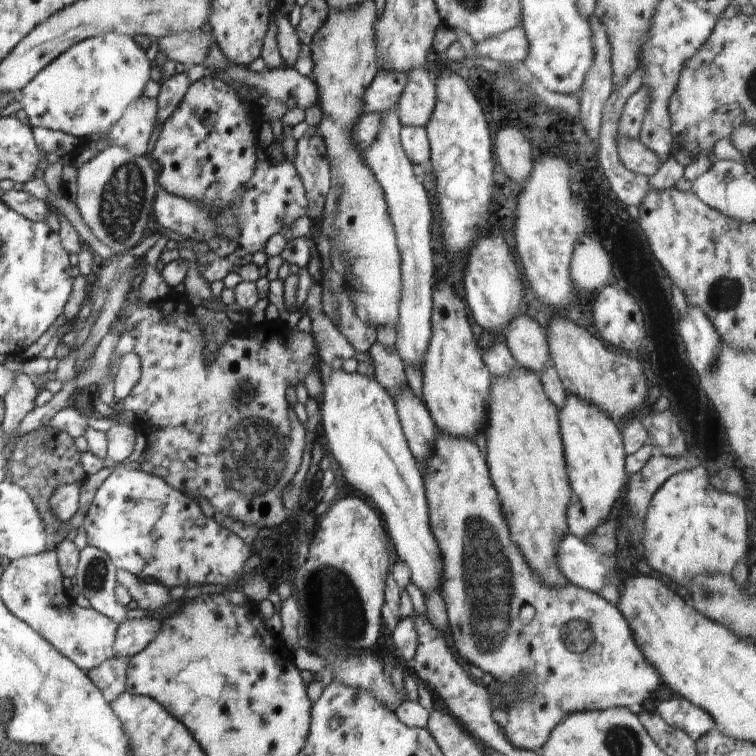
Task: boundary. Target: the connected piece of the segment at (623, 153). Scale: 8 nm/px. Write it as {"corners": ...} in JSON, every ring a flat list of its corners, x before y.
{"corners":[[617,136,617,151,623,165,632,172,651,177,661,165,659,156,646,148,639,139]]}

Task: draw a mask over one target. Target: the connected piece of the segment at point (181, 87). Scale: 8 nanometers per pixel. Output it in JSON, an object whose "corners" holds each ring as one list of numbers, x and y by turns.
{"corners":[[186,71,175,73,170,78,160,82,160,92,157,96,158,114,156,124,163,124,167,118,178,108,191,84,188,82]]}

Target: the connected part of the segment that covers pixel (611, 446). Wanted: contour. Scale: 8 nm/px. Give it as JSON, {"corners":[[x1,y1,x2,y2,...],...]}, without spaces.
{"corners":[[567,393,558,412,568,484,572,489,567,506,567,532,583,540,612,514,615,502,622,499,628,480,624,465,629,449,623,444,615,422,587,400]]}

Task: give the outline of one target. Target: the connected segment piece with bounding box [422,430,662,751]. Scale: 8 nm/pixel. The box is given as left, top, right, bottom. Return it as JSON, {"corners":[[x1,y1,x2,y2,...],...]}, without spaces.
{"corners":[[438,430,434,441,434,448,431,457,423,466,424,494,427,498,428,512,432,534,437,542,439,553,441,554,442,574,441,585,439,586,440,596,443,598,447,608,448,624,450,635,453,638,453,645,456,646,458,654,462,658,466,658,470,664,478,666,482,672,488,672,490,676,494,676,496,680,504,682,517,683,520,688,515,699,509,704,507,710,508,722,505,726,505,735,507,739,519,749,540,750,540,747,548,740,552,729,563,719,565,715,569,715,578,711,595,711,604,710,610,707,628,708,638,716,642,712,641,703,650,695,651,692,657,690,662,685,658,671,645,659,640,647,633,639,632,631,625,621,624,616,618,610,618,607,608,603,598,593,578,588,572,583,566,583,559,587,552,585,550,588,543,583,537,575,537,572,529,567,524,560,520,549,512,542,508,523,504,518,502,507,498,498,497,490,491,481,490,471,488,470,487,460,480,448,470,438,460,435,449,435]]}

